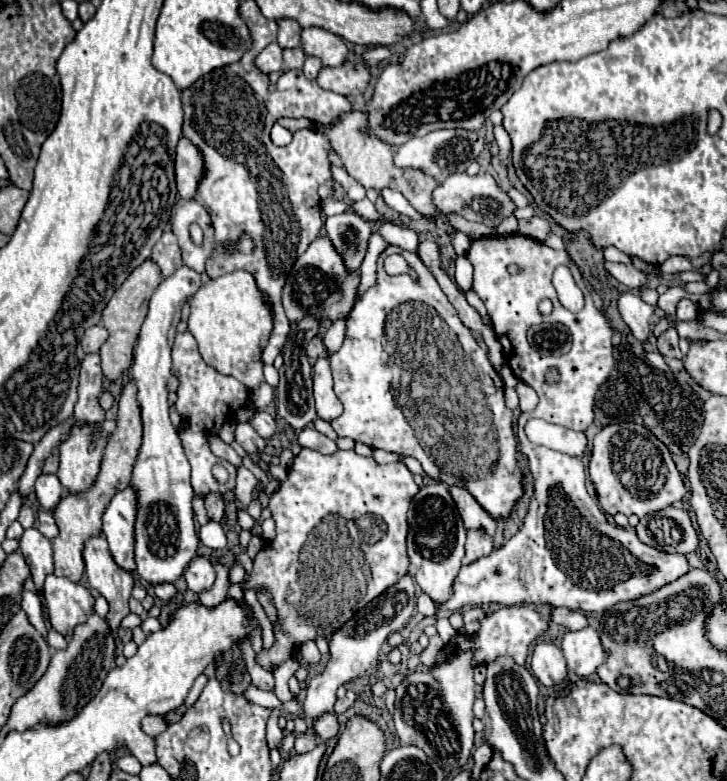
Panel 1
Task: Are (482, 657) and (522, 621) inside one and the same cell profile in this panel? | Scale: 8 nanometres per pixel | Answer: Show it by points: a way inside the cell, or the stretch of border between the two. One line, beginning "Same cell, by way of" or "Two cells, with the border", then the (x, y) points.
Same cell, by way of (503, 635), (505, 621)

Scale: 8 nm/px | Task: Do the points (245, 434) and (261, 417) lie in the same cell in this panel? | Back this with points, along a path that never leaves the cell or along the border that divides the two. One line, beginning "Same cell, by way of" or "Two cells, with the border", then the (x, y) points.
Two cells, with the border (249, 422), (254, 427), (254, 430), (256, 430), (256, 432), (262, 438), (265, 438), (269, 443)

